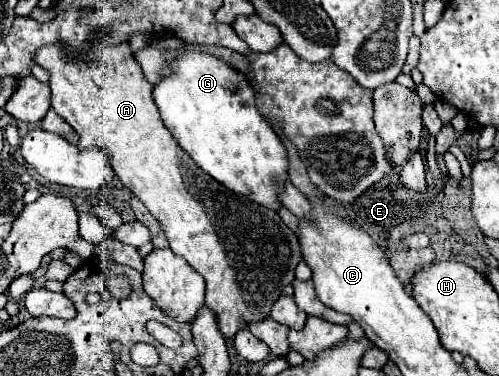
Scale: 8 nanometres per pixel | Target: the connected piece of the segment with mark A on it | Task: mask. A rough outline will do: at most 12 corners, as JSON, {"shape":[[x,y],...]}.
{"shape":[[127,44],[37,50],[51,106],[103,148],[207,282],[225,338],[301,248],[175,142]]}

